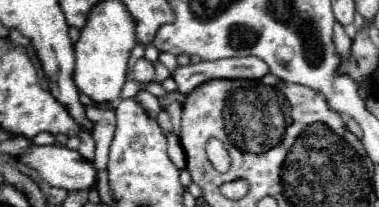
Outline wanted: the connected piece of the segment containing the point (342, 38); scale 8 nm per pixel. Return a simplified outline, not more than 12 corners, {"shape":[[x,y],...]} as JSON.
{"shape":[[336,21],[334,45],[342,59],[350,57],[352,39]]}

